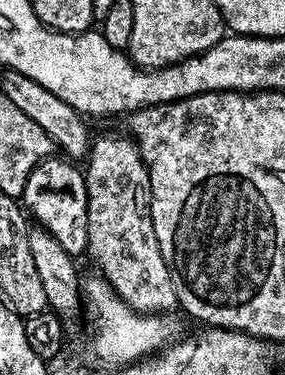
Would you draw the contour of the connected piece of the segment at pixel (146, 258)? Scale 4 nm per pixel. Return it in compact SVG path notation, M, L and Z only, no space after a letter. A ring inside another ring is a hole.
M102 135L90 144L90 153L84 163L84 174L86 176L86 192L88 193L88 245L86 251L94 258L97 274L110 282L110 288L118 294L121 299L134 311L143 313L170 313L178 307L178 298L172 285L172 277L168 265L164 261L164 253L160 253L160 241L156 241L156 229L152 225L152 213L150 212L150 178L146 172L146 163L138 152L138 144L133 138L122 135Z

